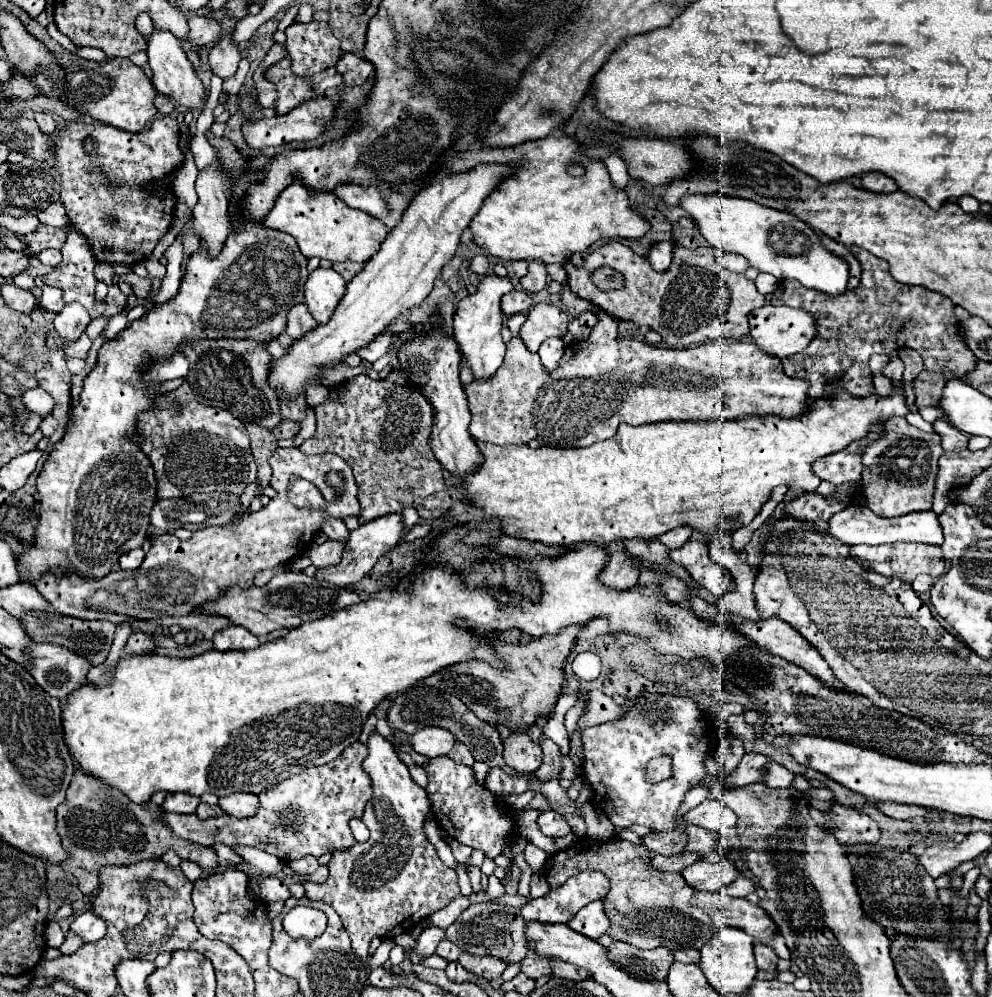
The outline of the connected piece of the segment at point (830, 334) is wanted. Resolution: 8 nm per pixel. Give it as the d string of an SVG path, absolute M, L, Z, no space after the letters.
M850 246L850 252L862 266L860 286L854 292L846 290L836 298L818 294L816 298L816 290L808 290L798 281L784 280L779 282L778 290L772 294L772 304L804 308L816 316L818 338L812 340L814 344L782 360L788 376L810 382L812 400L832 398L832 394L824 394L824 382L836 382L842 390L856 398L874 394L868 358L874 352L886 354L904 346L916 350L924 360L924 368L930 372L952 372L964 378L976 368L976 358L966 348L958 332L960 322L954 316L954 304L946 296L922 286L896 282L888 272L888 264L862 248Z

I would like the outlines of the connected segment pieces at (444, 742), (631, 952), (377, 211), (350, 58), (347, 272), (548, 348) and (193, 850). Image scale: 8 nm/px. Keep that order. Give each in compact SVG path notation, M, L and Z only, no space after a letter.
M430 726L414 732L414 736L410 736L410 744L418 754L436 758L446 756L450 752L450 748L454 746L454 736L444 728Z
M612 942L606 950L614 964L640 980L666 980L674 962L672 952L666 948L640 950L626 942Z
M342 184L340 188L334 190L334 194L338 198L344 200L344 204L352 206L352 208L360 208L376 218L384 218L388 214L388 206L386 202L380 198L378 190L374 186L360 186L360 184Z
M346 52L340 62L336 64L336 70L344 78L344 86L360 86L366 82L366 78L372 74L372 64L356 54Z
M338 262L338 264L334 264L332 266L346 282L350 282L362 268L364 268L364 264L356 264L356 262Z
M548 338L548 340L542 342L538 354L540 354L540 360L542 360L544 368L552 372L558 366L558 360L564 354L564 342L560 338Z
M76 770L66 792L66 802L58 806L56 830L62 838L64 850L68 852L68 860L64 860L60 866L78 878L78 886L84 894L90 894L96 888L98 872L104 866L138 864L142 860L160 858L170 848L178 852L182 860L198 864L204 872L214 870L218 866L216 852L212 848L202 848L190 840L174 836L174 832L170 832L170 828L164 824L162 814L164 812L160 806L152 802L134 804L116 788L110 788L104 782Z

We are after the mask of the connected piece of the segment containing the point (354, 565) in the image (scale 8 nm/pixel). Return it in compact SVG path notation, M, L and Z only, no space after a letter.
M400 514L380 516L378 520L370 520L370 522L360 524L360 528L350 532L346 548L342 552L342 560L334 568L320 568L320 570L316 570L314 578L316 580L326 580L326 582L330 582L334 586L340 586L340 588L356 584L358 580L362 580L372 570L372 566L378 562L378 558L382 554L390 552L396 546L396 542L404 536L404 532L406 532L406 528L402 526L402 516Z

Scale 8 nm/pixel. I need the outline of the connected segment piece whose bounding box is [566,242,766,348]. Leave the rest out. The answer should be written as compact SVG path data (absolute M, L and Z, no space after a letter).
M620 242L612 244L618 246L618 258L610 260L610 266L622 272L624 286L620 290L602 292L592 282L592 272L608 264L608 252L602 254L600 248L598 252L588 254L580 268L572 266L570 262L566 264L570 290L618 320L632 320L640 326L648 326L650 330L658 332L662 342L666 342L670 348L690 348L718 338L742 340L748 336L748 314L766 302L766 298L756 290L754 282L744 274L722 270L716 264L710 248L688 250L676 246L668 272L658 274L650 268L646 258L636 256L628 246Z

